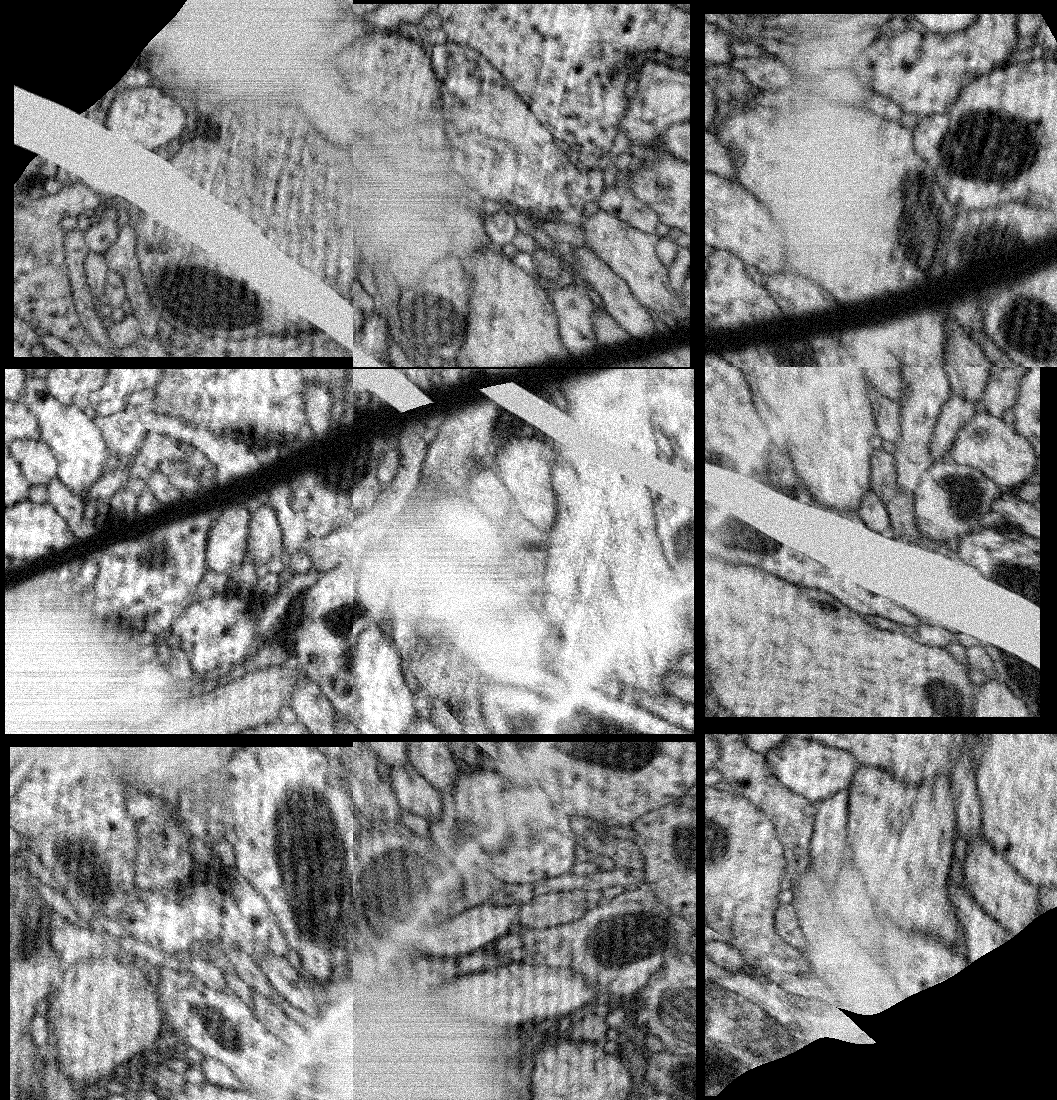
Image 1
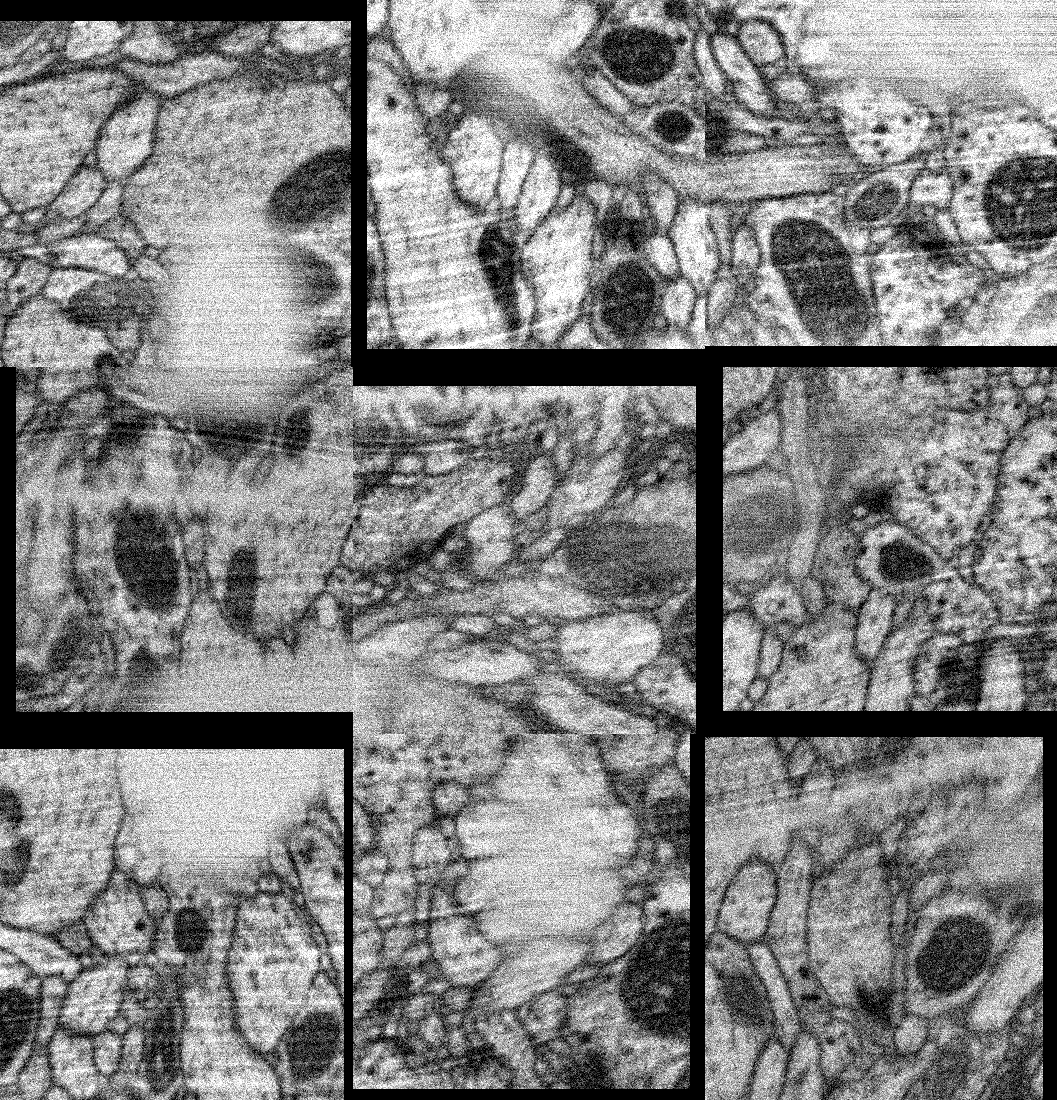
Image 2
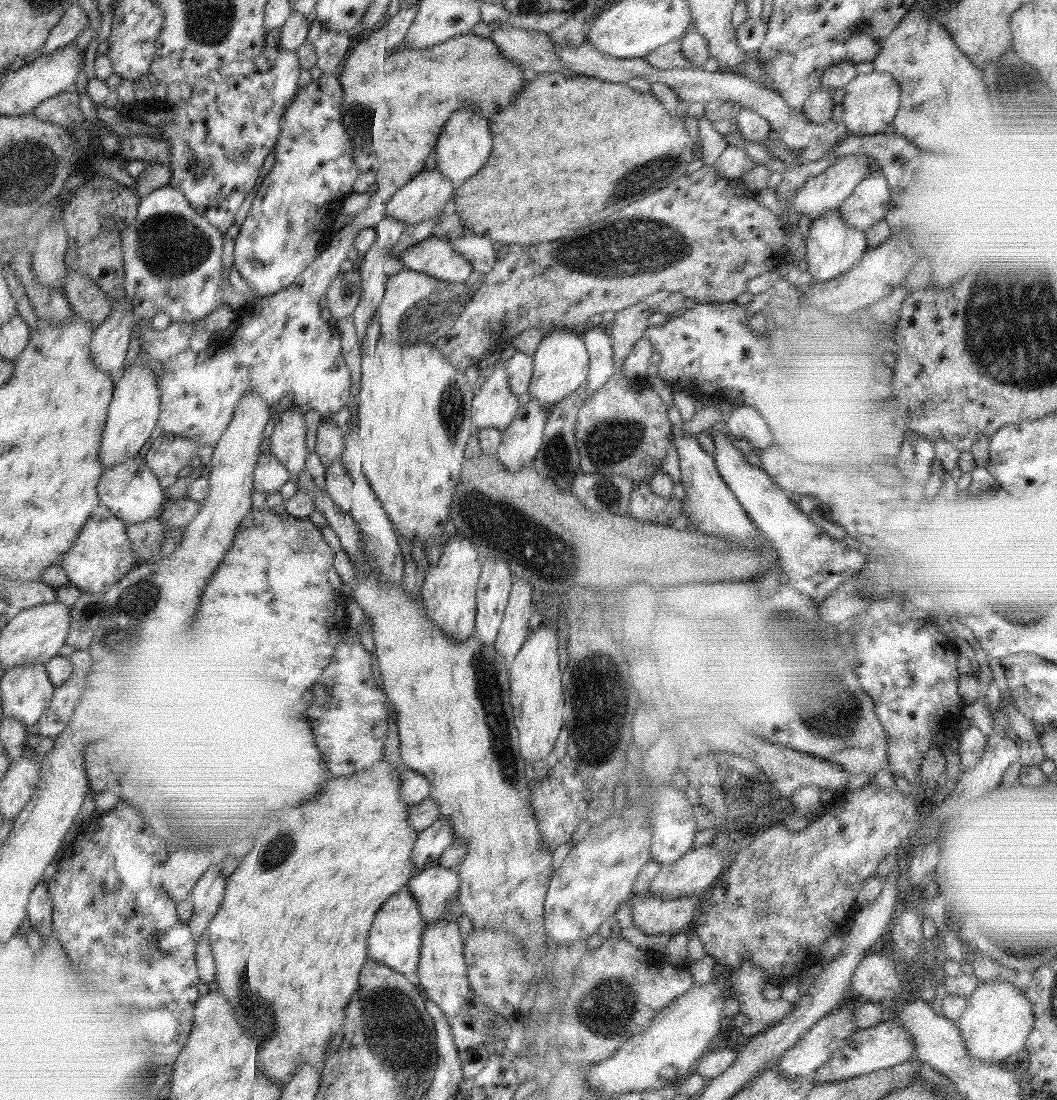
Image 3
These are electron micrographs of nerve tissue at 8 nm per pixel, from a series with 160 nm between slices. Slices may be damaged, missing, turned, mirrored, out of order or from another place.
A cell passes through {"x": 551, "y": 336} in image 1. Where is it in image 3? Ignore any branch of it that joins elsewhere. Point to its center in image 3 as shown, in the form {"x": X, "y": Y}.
{"x": 415, "y": 419}

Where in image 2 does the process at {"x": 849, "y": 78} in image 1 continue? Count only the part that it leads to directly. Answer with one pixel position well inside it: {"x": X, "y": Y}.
{"x": 771, "y": 653}

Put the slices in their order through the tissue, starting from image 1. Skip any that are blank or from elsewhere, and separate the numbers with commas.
1, 2, 3

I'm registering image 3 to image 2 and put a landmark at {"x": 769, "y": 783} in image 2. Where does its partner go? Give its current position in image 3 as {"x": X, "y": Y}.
{"x": 398, "y": 819}

